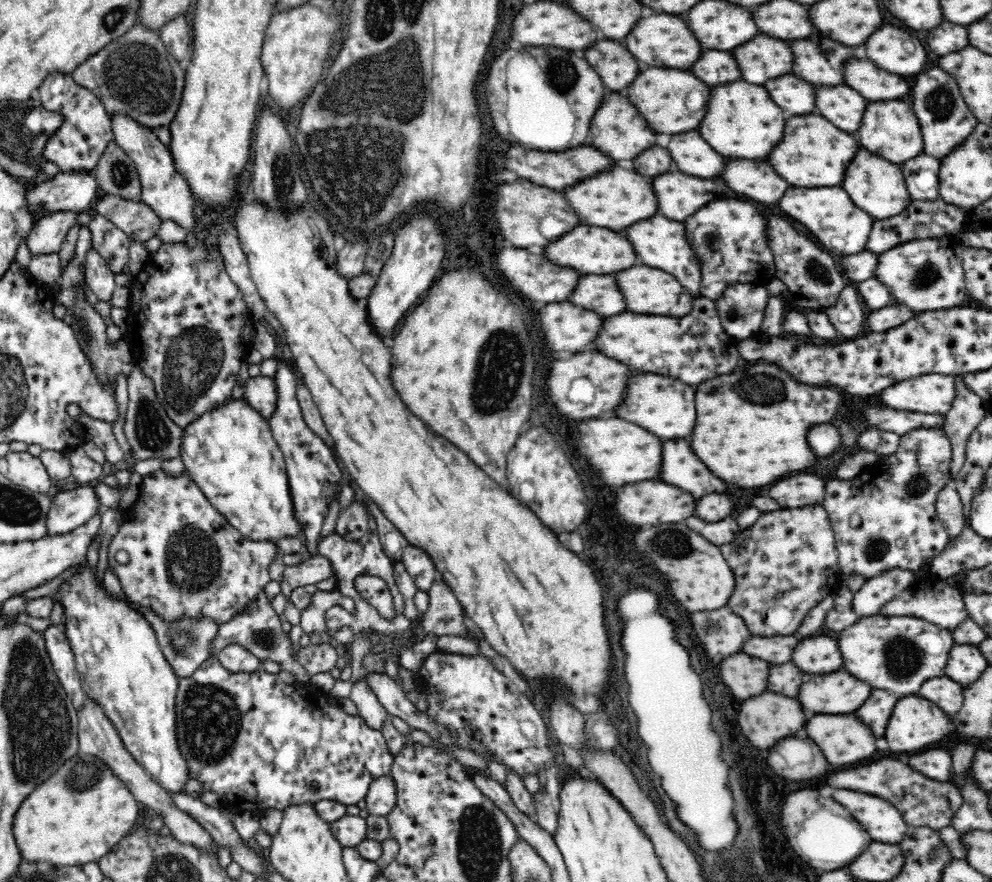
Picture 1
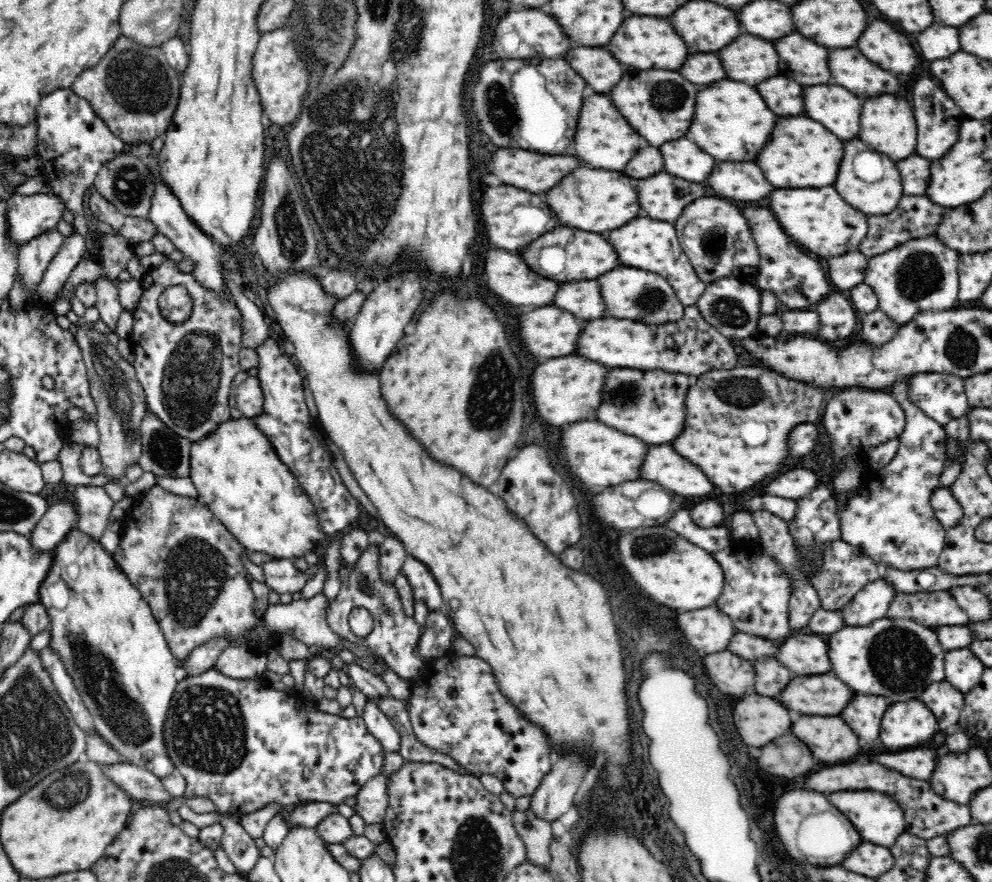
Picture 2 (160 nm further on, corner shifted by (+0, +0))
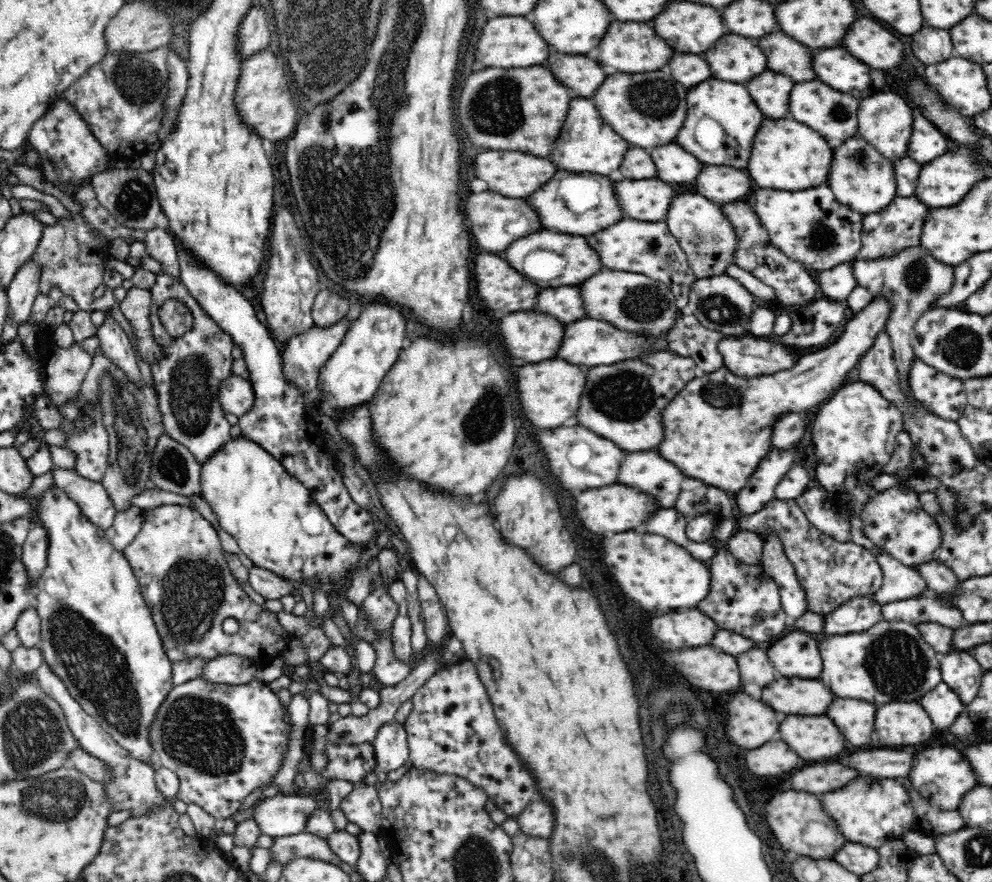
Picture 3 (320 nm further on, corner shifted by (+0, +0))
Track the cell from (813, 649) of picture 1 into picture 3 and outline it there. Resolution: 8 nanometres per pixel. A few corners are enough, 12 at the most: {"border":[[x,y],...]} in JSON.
{"border":[[789,629],[765,651],[782,676],[818,678],[818,644]]}

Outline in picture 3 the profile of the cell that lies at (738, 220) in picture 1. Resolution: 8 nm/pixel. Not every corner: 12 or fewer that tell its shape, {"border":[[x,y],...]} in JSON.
{"border":[[686,192],[664,218],[698,279],[724,274],[736,233]]}

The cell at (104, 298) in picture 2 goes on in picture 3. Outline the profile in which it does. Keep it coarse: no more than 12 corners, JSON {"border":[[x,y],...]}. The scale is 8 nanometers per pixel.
{"border":[[111,317],[97,329],[101,354],[143,387],[138,356]]}

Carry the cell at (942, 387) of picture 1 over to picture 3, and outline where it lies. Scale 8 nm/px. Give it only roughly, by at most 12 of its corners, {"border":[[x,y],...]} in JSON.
{"border":[[922,363],[908,369],[913,398],[957,421],[969,405],[963,380]]}

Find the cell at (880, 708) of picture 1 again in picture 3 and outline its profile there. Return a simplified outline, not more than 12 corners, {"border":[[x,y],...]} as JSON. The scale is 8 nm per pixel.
{"border":[[836,698],[828,718],[852,746],[870,744],[876,706]]}

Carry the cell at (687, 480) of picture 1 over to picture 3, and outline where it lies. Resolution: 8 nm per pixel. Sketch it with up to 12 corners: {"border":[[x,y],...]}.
{"border":[[658,452],[626,454],[620,484],[674,507],[684,474]]}

